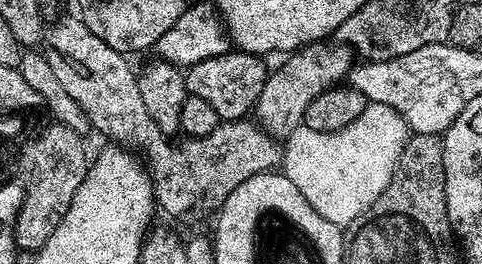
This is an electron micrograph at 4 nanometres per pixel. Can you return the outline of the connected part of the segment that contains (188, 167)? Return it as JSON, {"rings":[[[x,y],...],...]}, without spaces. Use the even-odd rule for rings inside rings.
{"rings":[[[80,17],[59,19],[53,31],[50,34],[48,31],[47,46],[48,42],[51,69],[63,84],[64,91],[78,104],[84,121],[93,130],[106,134],[110,143],[143,155],[153,182],[153,201],[171,217],[181,218],[200,206],[220,207],[243,180],[276,171],[282,165],[282,143],[253,120],[221,120],[215,132],[202,138],[185,138],[181,143],[173,142],[177,140],[170,140],[159,132],[155,120],[147,116],[143,96],[139,96],[137,74],[129,67],[130,59],[115,52],[111,44],[99,40],[91,28],[81,23]]]}

